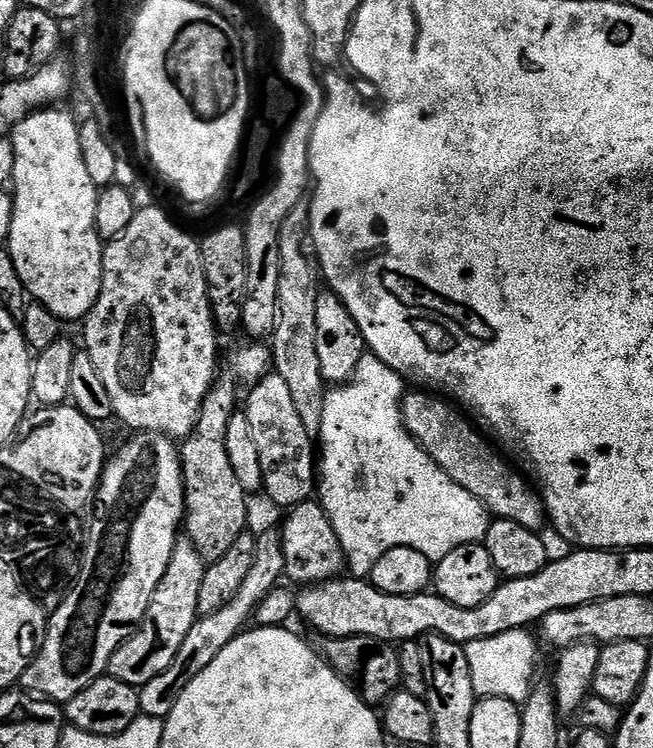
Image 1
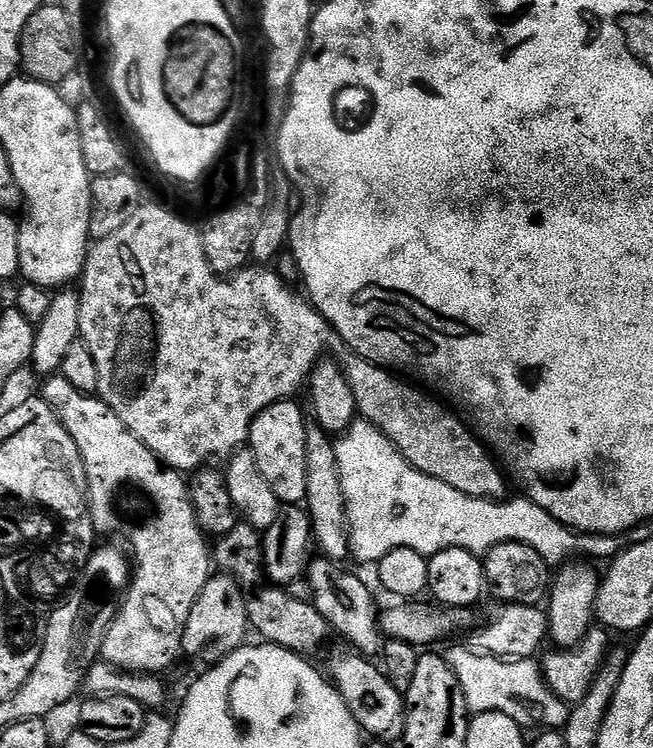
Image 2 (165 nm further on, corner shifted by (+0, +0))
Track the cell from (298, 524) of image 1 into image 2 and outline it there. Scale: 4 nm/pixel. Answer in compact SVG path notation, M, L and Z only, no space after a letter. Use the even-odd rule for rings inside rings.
M327 558L313 559L308 565L306 579L310 582L312 603L318 614L326 618L329 629L345 636L353 644L355 651L365 658L379 657L386 639L380 630L381 609L376 609L376 600L372 592L352 572L347 572L337 561Z

